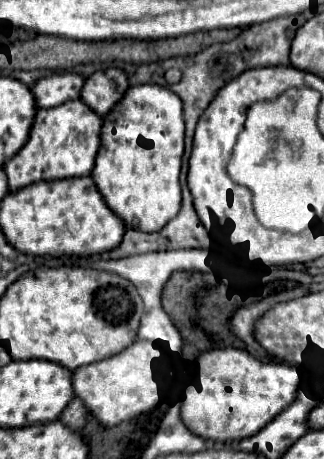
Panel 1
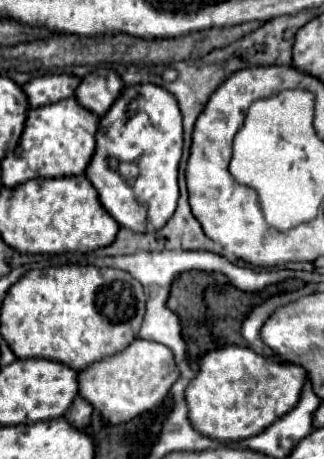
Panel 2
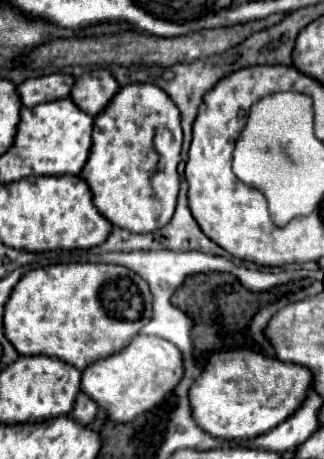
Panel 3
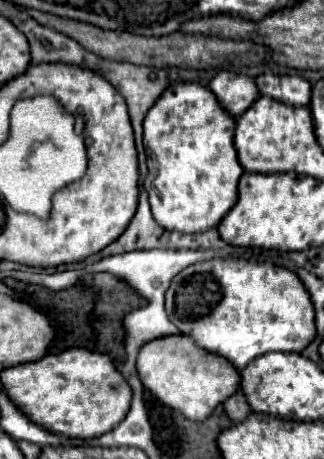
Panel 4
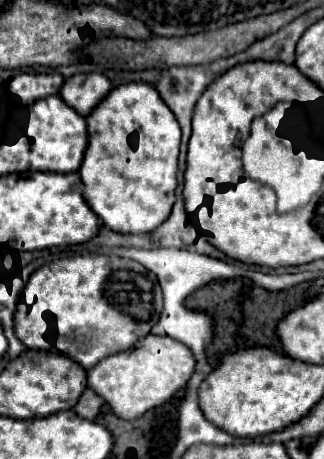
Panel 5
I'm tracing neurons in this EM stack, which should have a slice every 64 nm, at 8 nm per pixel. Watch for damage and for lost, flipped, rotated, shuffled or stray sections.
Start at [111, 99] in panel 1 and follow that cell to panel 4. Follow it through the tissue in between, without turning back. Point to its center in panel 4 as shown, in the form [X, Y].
[237, 92]

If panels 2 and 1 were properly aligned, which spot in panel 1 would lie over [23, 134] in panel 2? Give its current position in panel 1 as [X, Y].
[23, 134]

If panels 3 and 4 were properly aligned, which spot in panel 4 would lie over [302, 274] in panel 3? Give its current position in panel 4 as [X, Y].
[21, 274]

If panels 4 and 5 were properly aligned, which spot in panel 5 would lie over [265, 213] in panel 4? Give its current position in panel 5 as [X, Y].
[58, 213]

